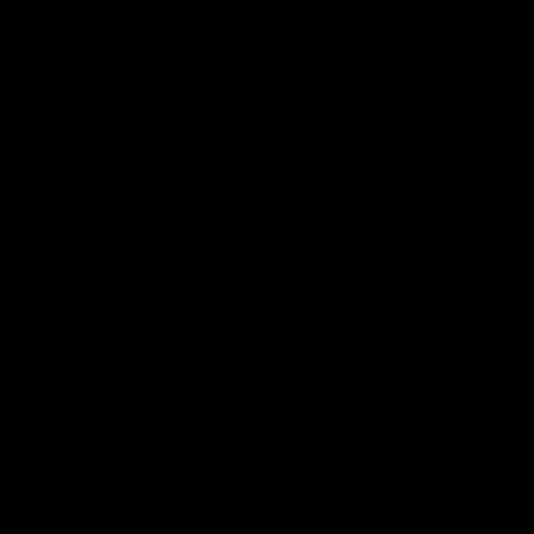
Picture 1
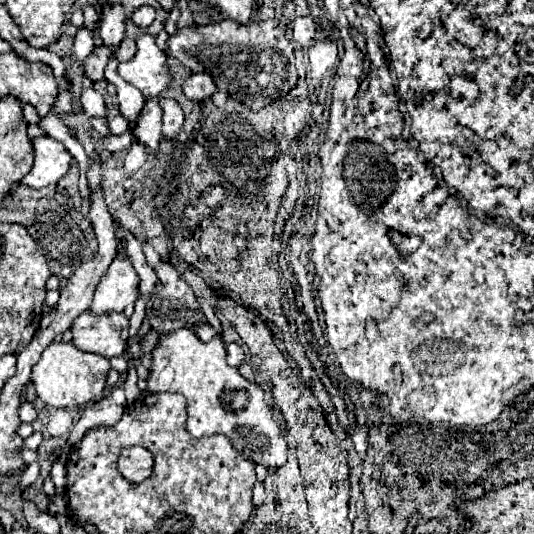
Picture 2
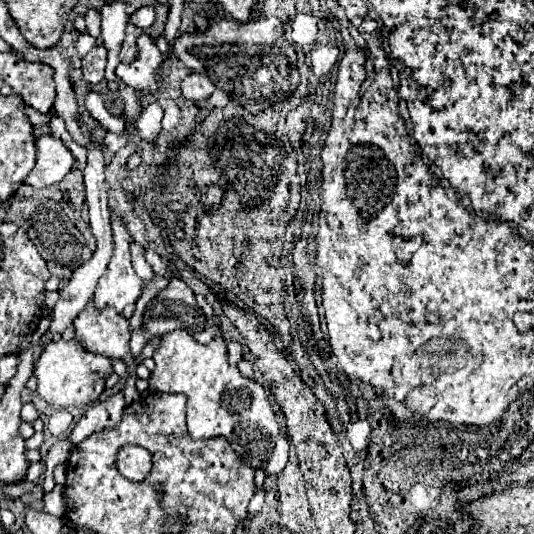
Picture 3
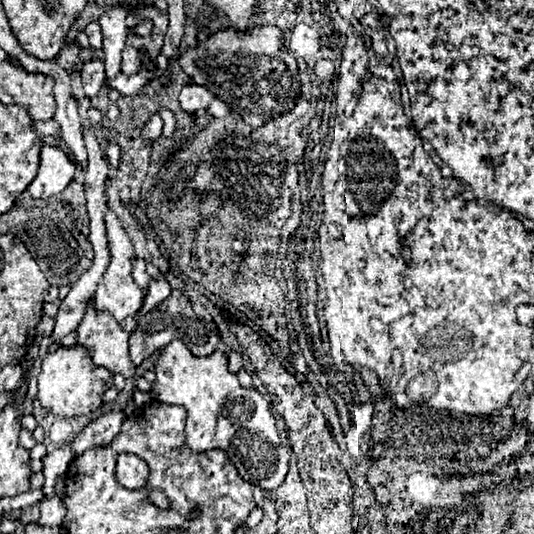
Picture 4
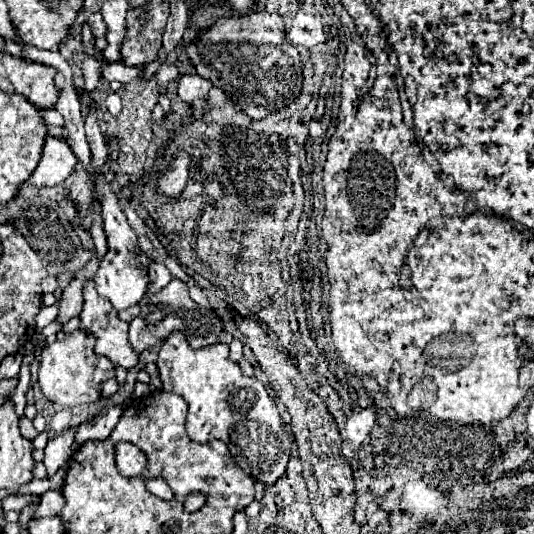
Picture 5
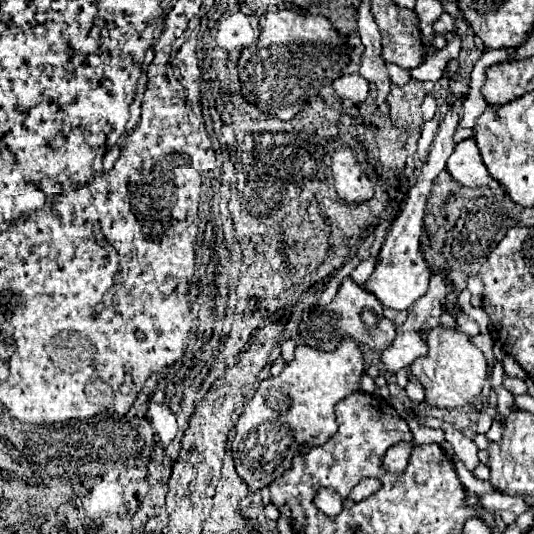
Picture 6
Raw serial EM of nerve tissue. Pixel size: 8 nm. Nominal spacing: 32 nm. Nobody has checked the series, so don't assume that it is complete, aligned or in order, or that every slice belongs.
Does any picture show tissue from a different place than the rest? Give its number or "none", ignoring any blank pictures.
none

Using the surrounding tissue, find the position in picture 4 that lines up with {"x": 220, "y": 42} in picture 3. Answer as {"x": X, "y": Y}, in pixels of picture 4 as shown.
{"x": 220, "y": 52}

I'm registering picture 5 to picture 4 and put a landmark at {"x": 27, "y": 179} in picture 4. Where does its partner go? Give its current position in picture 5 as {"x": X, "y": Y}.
{"x": 27, "y": 169}

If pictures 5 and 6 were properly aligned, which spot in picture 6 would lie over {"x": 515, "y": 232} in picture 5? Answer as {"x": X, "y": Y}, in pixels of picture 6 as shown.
{"x": 8, "y": 233}

